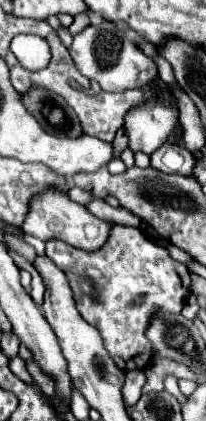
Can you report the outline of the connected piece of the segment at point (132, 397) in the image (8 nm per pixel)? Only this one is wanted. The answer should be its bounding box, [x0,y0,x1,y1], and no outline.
[123,370,145,404]

